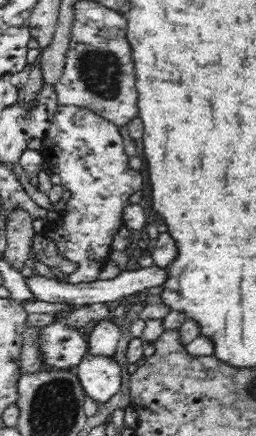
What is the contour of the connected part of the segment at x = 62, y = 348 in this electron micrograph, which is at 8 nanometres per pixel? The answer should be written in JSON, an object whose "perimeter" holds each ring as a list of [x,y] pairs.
{"perimeter":[[[56,317],[50,325],[40,328],[38,344],[44,356],[44,363],[42,363],[44,370],[50,368],[69,370],[77,366],[82,357],[88,353],[87,335],[91,324],[75,329],[68,327],[59,319],[61,318]]]}

